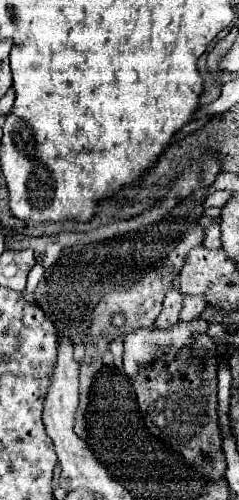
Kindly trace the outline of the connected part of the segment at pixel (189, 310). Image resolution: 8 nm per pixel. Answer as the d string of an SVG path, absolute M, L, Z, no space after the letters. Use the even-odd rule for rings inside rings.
M186 296L180 320L194 320L194 318L198 318L202 314L204 308L206 308L204 298L200 298L200 296Z

